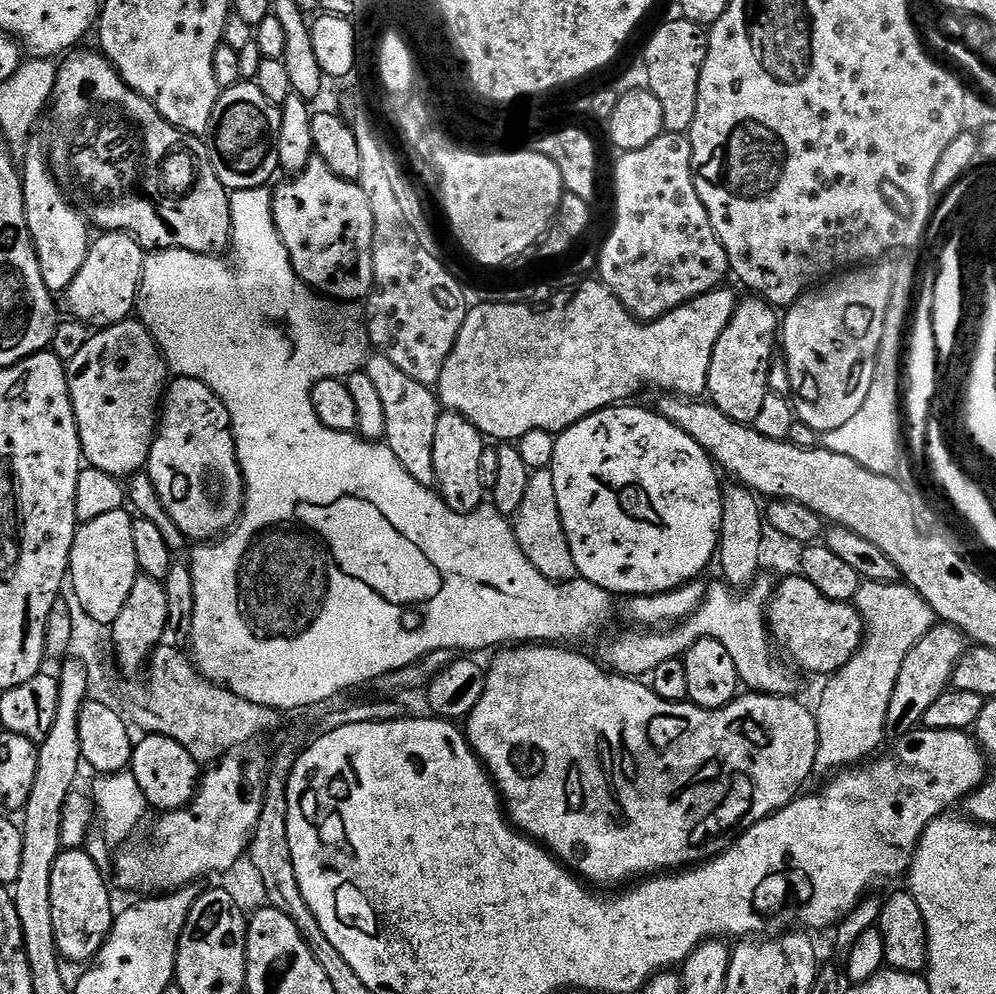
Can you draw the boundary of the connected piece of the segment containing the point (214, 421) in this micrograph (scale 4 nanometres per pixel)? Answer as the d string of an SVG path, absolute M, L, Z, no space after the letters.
M185 376L173 379L162 397L162 415L158 420L156 437L152 440L146 471L166 514L189 541L215 541L236 523L234 514L241 514L238 511L238 498L244 498L244 482L238 480L244 480L244 475L232 466L240 464L232 462L235 456L236 443L224 403L202 382Z

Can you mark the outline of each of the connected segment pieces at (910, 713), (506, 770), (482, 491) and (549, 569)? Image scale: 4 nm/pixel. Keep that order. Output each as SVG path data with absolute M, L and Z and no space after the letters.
M936 624L915 644L902 662L887 710L885 735L892 740L912 732L924 719L931 703L951 685L953 670L966 651L966 638L952 625Z
M528 642L523 646L508 646L497 651L493 655L497 656L493 658L492 665L486 668L486 688L482 690L482 698L466 718L466 735L468 745L487 768L492 783L502 797L507 819L528 839L543 844L577 877L593 885L601 884L596 886L608 890L611 884L624 886L649 874L668 874L673 870L702 864L705 860L713 860L731 848L749 828L795 800L801 795L803 788L800 787L814 776L818 758L816 714L811 707L791 700L791 695L741 695L724 708L699 708L691 702L675 704L658 698L658 694L648 689L647 683L631 676L621 676L612 670L603 672L590 657L580 652L571 652L568 648L571 647L553 646L548 642Z
M447 410L441 411L438 426L434 430L434 474L438 495L450 510L473 512L486 500L486 489L480 481L482 454L486 447L486 437L464 416Z
M551 471L532 472L530 482L526 486L526 498L522 498L522 506L514 517L514 527L518 546L522 546L522 554L526 554L526 558L534 566L534 570L538 570L538 574L559 585L577 579L574 554L570 550L566 530L558 514L558 497L554 494L554 478Z

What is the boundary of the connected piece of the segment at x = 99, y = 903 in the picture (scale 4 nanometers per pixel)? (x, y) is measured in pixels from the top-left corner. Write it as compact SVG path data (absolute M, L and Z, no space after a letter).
M79 848L61 851L54 862L54 870L50 870L50 906L54 910L56 951L65 961L73 960L80 965L92 961L110 934L114 911L104 876L102 869L94 866L90 854Z

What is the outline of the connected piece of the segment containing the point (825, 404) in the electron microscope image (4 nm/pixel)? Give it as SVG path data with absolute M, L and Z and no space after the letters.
M872 268L857 276L848 275L852 274L841 275L833 288L821 287L805 292L782 316L782 356L789 368L791 395L796 396L794 411L799 423L821 434L846 426L846 422L858 414L862 402L866 402L870 382L874 382L882 330L886 326L886 310L894 299L894 276L892 280L890 269Z

